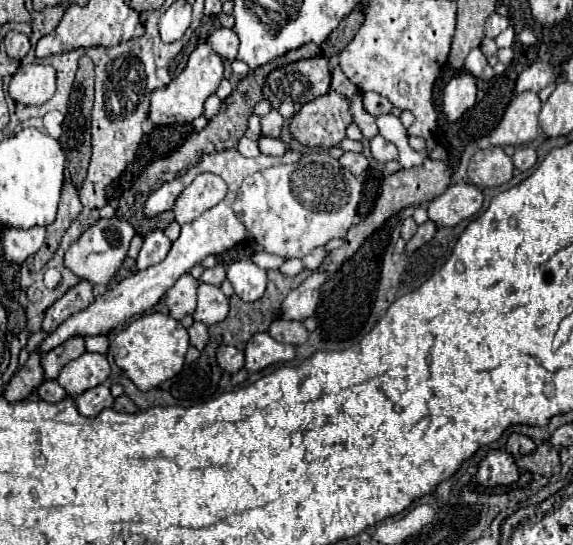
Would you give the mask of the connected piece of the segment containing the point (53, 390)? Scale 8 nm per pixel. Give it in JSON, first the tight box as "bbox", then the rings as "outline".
{"bbox":[36,381,66,403],"outline":[[[44,381],[44,383],[36,389],[36,395],[38,395],[42,401],[48,401],[48,403],[60,403],[60,401],[66,397],[66,391],[64,391],[56,381]]]}

